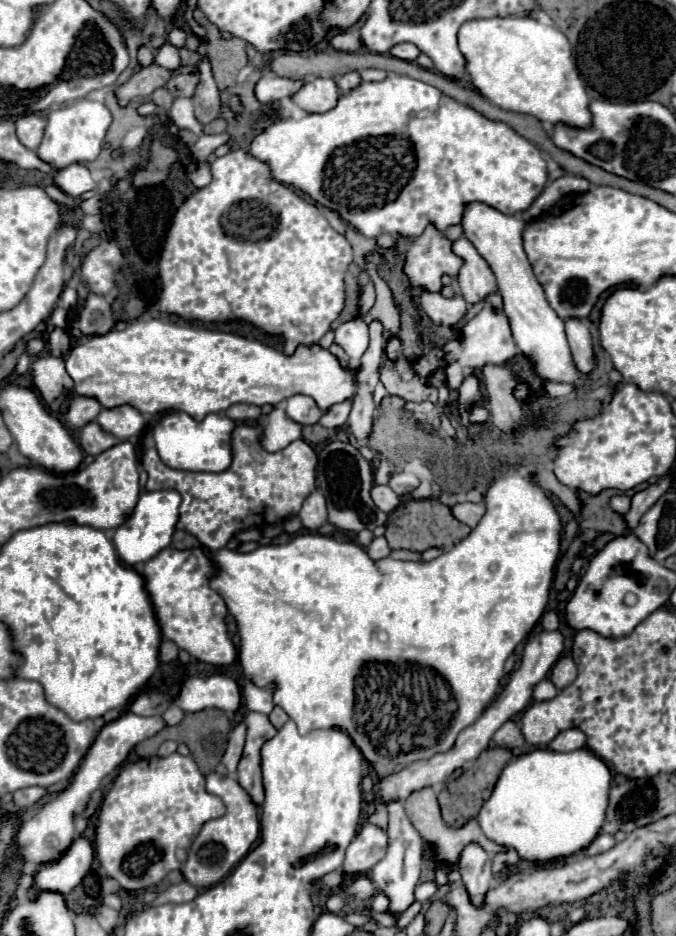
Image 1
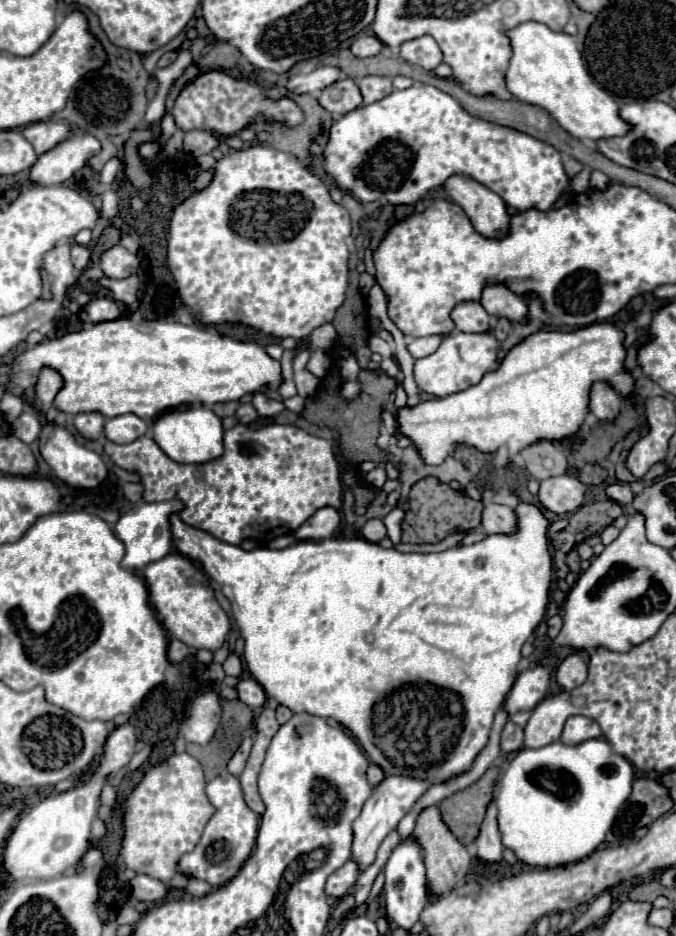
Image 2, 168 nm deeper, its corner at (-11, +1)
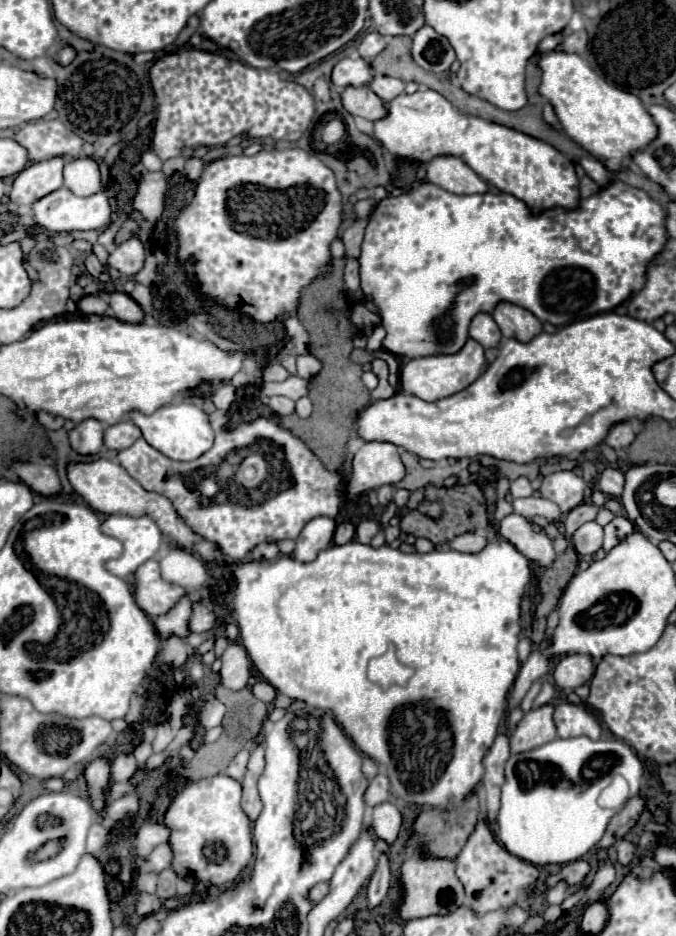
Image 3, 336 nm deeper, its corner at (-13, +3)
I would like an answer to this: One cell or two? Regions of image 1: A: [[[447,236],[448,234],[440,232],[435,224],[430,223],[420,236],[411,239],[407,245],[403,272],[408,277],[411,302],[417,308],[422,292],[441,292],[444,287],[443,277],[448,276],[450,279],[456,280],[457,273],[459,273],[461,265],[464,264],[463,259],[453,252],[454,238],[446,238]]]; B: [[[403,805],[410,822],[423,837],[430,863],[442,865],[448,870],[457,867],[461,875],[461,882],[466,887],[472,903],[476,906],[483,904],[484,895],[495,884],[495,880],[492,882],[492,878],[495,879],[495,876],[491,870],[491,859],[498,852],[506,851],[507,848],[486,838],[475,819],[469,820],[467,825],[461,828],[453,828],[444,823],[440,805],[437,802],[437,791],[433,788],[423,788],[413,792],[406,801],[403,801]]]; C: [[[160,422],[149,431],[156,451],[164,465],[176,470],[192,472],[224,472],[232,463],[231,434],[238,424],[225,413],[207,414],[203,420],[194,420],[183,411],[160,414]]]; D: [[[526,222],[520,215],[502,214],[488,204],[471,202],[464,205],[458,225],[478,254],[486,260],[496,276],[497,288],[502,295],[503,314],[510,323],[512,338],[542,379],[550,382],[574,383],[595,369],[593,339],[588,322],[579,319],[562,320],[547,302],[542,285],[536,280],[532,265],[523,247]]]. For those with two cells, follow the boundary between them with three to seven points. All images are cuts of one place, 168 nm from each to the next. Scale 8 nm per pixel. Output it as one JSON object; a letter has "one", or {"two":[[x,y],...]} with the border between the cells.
{"A":"one","B":{"two":[[492,857],[479,844],[470,842],[460,853],[456,866]]},"C":"one","D":{"two":[[565,321],[564,330],[571,358],[575,369],[581,375]]}}

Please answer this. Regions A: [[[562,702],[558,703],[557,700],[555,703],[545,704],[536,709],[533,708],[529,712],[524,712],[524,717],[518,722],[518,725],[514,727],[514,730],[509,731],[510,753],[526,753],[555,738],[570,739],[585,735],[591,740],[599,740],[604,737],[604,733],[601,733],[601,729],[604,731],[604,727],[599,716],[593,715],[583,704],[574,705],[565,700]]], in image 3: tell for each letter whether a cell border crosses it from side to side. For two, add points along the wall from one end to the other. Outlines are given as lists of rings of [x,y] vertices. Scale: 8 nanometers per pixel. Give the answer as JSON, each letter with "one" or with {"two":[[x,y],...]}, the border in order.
{"A":{"two":[[554,703],[551,718],[558,737]]}}

